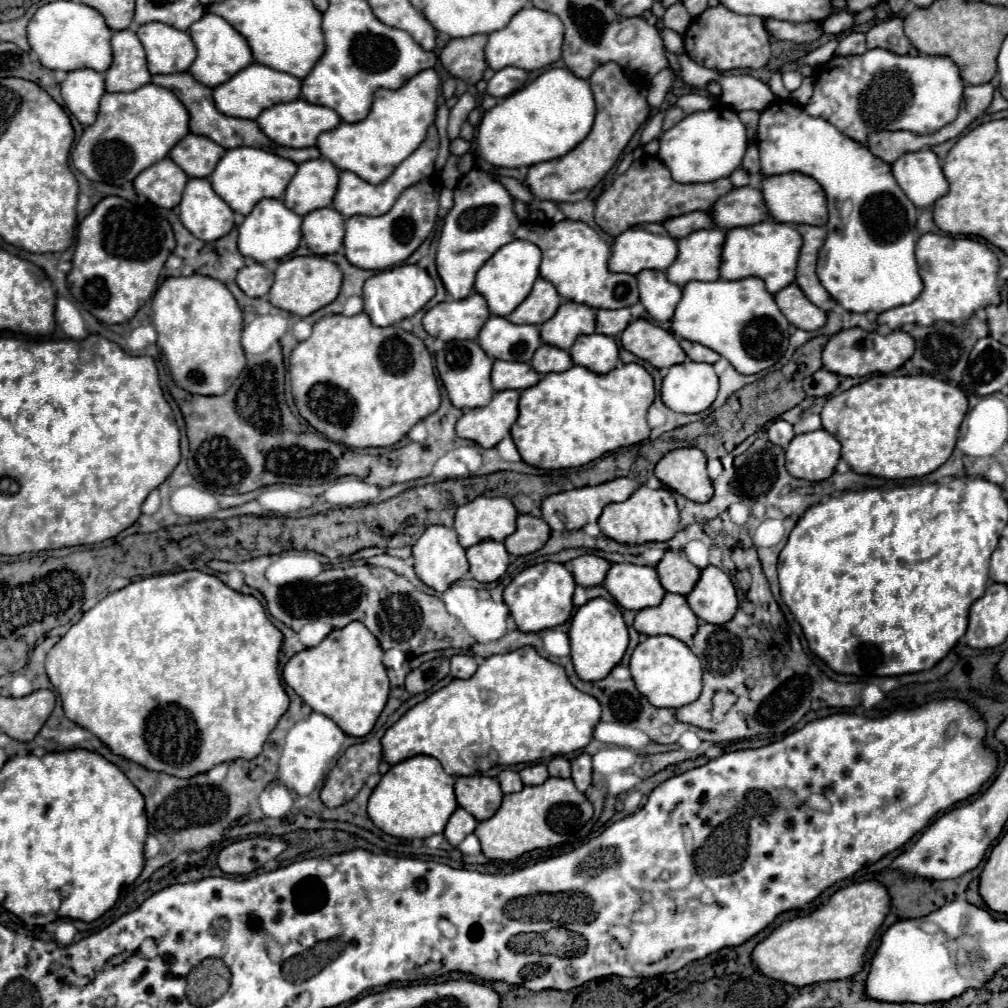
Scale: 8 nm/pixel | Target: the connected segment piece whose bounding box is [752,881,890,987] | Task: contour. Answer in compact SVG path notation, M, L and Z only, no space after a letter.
M876 881L838 889L826 903L808 915L798 915L776 927L752 951L758 971L770 979L804 987L820 981L848 979L864 965L864 953L888 913L890 897Z

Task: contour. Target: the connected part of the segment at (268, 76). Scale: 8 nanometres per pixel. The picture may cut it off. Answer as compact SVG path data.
M252 63L252 65L244 67L240 73L236 73L232 79L228 79L226 83L214 87L212 95L214 95L216 109L220 109L220 113L224 113L228 117L256 119L266 107L272 107L280 101L294 101L296 97L300 97L300 83L302 81L298 77L274 71L260 63Z

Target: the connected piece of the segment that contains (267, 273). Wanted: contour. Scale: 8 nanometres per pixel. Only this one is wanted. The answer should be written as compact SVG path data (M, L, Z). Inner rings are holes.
M250 263L238 271L236 283L248 297L266 297L272 287L272 271L262 263Z

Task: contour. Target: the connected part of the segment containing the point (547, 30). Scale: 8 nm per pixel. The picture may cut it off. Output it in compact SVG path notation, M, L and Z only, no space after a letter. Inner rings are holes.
M524 7L510 19L510 23L504 29L488 35L484 57L488 61L488 67L492 67L494 71L500 71L508 65L524 71L534 71L534 69L548 67L550 63L560 59L562 39L564 39L564 25L556 15L536 7Z

